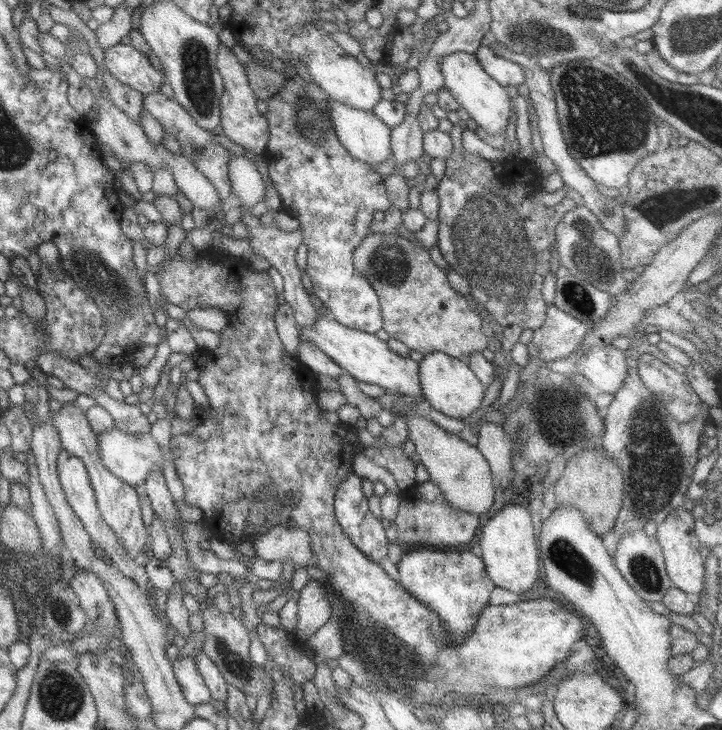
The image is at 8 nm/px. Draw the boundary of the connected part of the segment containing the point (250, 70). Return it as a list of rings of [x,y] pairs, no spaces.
[[[246,62],[243,67],[245,67],[248,85],[251,87],[256,100],[266,101],[271,98],[285,82],[283,73],[271,68],[261,67],[252,62]]]

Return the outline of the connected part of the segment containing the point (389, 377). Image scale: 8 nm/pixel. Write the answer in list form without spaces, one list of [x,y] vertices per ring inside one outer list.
[[[317,314],[315,321],[310,326],[298,328],[298,336],[305,343],[317,348],[322,354],[329,356],[341,368],[341,371],[347,374],[347,377],[353,378],[359,383],[379,386],[385,393],[399,395],[401,399],[422,397],[418,382],[417,363],[410,360],[409,357],[402,358],[394,354],[386,346],[386,342],[378,340],[374,334],[346,328],[328,316]]]

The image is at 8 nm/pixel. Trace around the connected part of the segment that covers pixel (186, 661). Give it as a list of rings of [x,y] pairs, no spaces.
[[[177,656],[172,661],[172,671],[184,699],[189,704],[195,706],[195,704],[211,702],[209,691],[191,657]]]

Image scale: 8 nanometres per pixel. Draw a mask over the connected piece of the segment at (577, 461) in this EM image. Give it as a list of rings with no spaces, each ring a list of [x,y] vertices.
[[[589,446],[567,459],[565,469],[552,487],[556,503],[563,507],[577,507],[585,522],[588,522],[589,529],[608,541],[622,505],[624,479],[616,462],[603,453],[601,446]]]

